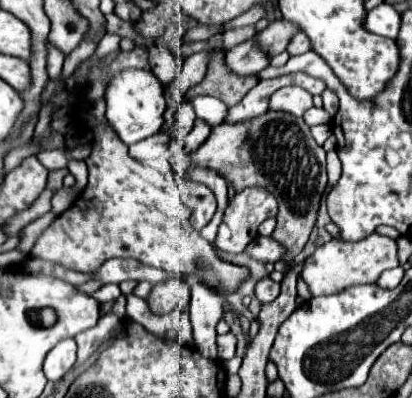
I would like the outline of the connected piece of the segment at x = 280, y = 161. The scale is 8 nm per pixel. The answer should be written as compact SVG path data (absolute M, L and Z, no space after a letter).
M267 111L257 119L233 123L221 123L211 129L209 141L205 141L195 153L197 167L211 167L225 175L233 189L245 189L259 185L269 189L279 201L277 227L271 237L285 247L283 261L291 265L303 251L309 233L317 219L321 195L327 185L325 151L311 137L309 125L301 117L293 117L281 111Z

